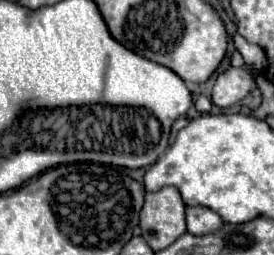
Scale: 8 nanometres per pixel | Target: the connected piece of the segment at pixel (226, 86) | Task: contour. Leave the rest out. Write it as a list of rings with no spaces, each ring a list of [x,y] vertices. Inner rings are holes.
[[[230,67],[218,75],[214,91],[212,91],[212,101],[218,107],[230,107],[238,103],[240,99],[244,99],[254,89],[256,89],[256,81],[248,71]]]

